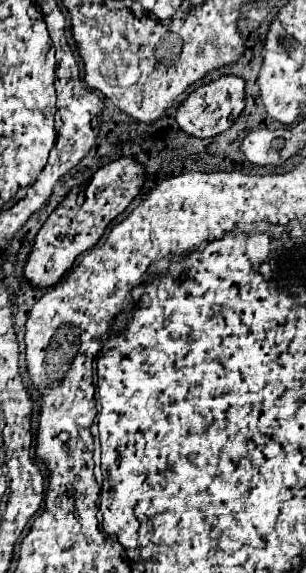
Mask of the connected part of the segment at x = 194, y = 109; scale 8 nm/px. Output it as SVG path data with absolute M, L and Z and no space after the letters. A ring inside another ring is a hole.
M225 75L213 83L195 89L177 109L177 123L185 133L199 139L207 139L225 133L235 123L243 109L245 109L245 81L241 77Z

